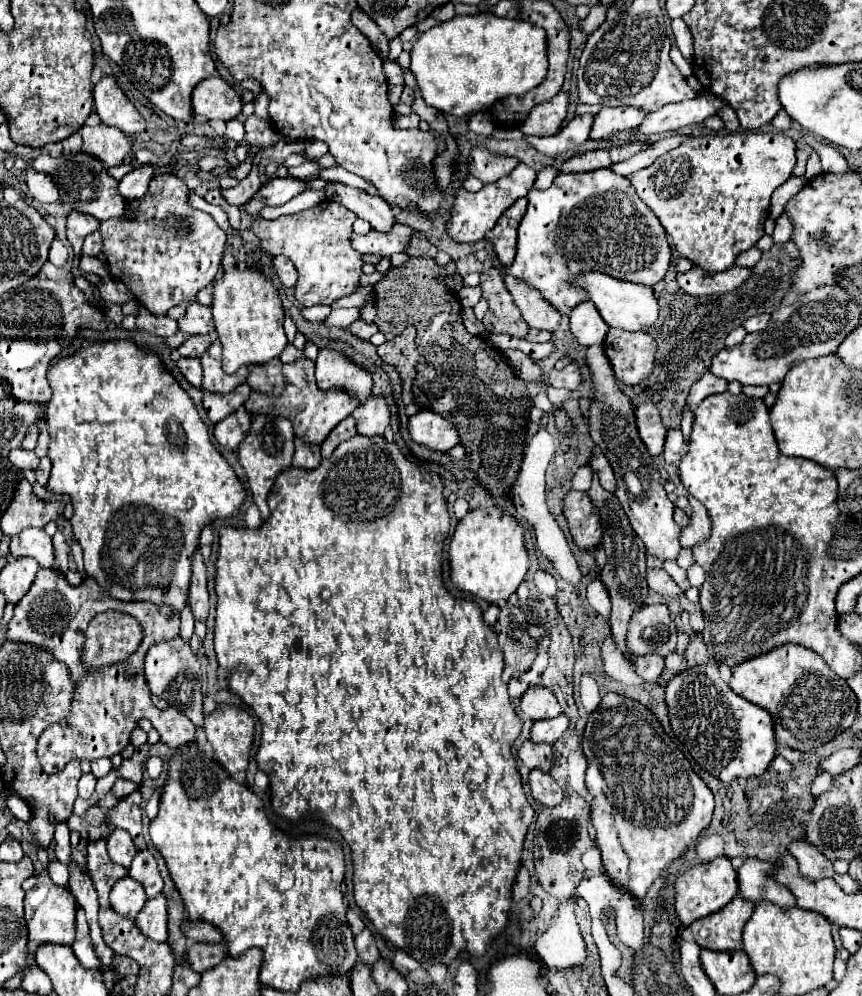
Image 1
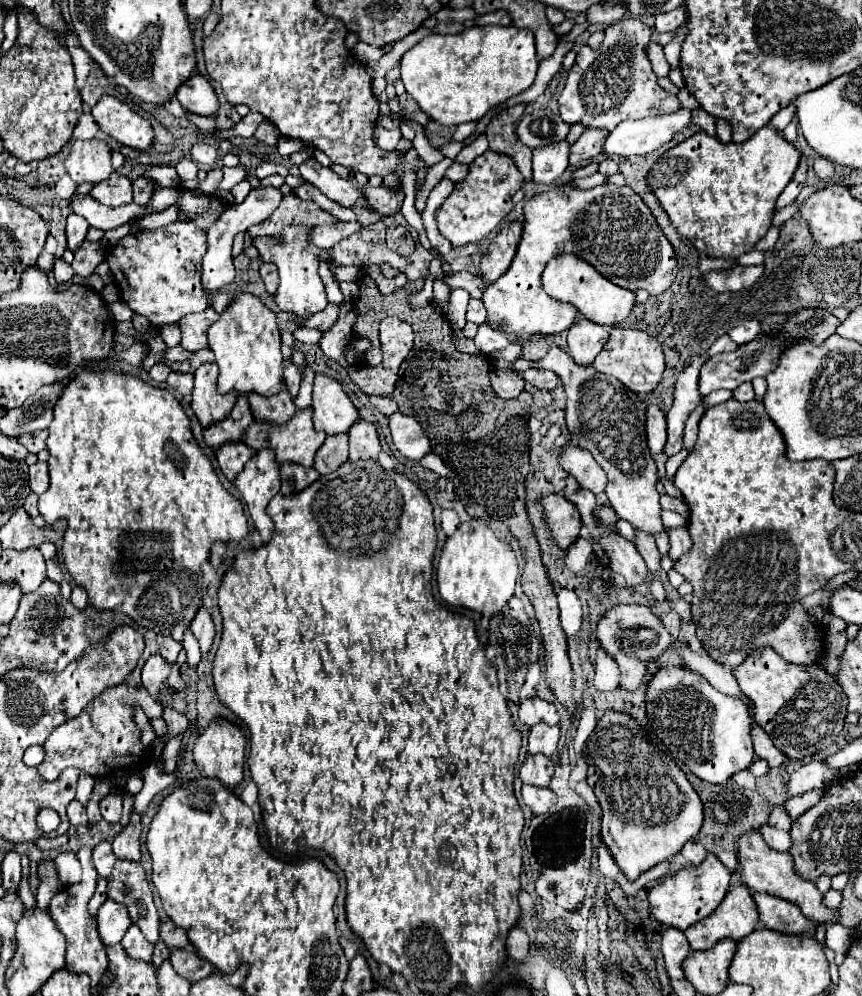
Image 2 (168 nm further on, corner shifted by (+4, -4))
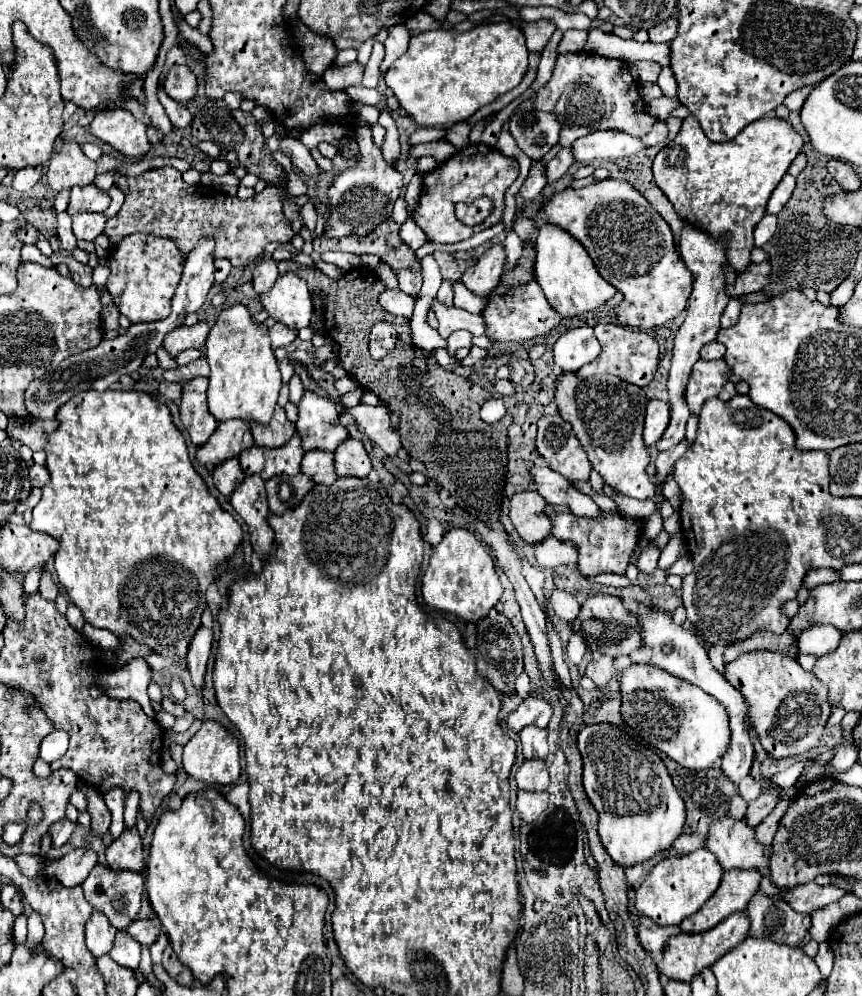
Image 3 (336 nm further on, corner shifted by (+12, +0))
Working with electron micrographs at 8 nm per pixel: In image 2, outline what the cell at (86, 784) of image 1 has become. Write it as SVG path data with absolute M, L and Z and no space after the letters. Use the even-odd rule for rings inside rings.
M73 800L69 806L67 806L67 816L69 816L69 822L73 826L77 824L87 824L87 810L85 806L79 802L79 800Z

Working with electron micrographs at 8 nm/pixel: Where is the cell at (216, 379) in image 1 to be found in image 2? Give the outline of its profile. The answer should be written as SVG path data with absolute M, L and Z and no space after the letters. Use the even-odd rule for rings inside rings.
M207 362L195 370L191 408L197 414L203 428L223 420L231 412L235 400L237 398L231 398L231 394L219 394L215 362Z

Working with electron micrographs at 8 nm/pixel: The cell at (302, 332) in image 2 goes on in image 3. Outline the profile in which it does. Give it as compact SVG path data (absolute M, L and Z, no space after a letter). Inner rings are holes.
M277 322L273 328L269 328L269 338L271 338L273 348L277 348L277 346L287 346L287 344L291 344L291 342L297 338L297 332L293 332L293 330L289 330L287 326L283 326L283 324Z

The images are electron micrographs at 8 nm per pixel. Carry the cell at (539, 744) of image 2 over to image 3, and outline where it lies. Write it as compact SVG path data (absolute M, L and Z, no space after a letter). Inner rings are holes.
M527 726L519 732L523 756L527 760L545 760L547 758L547 730L537 726Z

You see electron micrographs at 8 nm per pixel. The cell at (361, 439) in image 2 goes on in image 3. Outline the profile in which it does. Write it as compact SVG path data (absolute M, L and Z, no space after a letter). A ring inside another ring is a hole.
M349 438L335 450L335 472L339 478L355 476L367 478L371 472L371 458L359 440Z

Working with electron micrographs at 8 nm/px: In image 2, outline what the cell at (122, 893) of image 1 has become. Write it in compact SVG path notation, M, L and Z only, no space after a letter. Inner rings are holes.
M105 900L105 904L99 908L97 914L97 926L99 926L99 938L105 946L121 942L123 934L131 926L131 918L127 918L127 908L119 906L119 902Z

